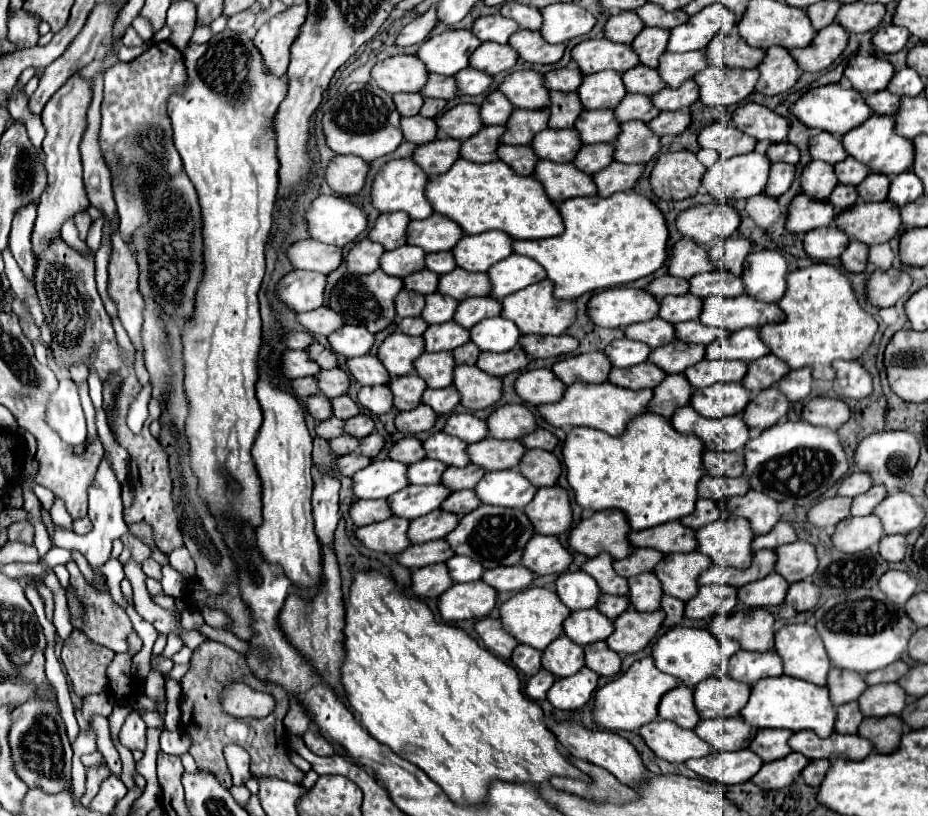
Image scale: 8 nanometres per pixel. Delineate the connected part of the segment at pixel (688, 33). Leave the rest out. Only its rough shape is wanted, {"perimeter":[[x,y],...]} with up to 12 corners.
{"perimeter":[[707,6],[671,30],[667,50],[705,50],[739,18],[725,6]]}

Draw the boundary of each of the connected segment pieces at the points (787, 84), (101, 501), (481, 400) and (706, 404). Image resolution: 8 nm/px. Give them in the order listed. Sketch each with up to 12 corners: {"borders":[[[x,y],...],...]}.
{"borders":[[[781,46],[769,48],[757,70],[755,90],[777,96],[801,76],[795,58]],[[103,458],[89,488],[93,532],[85,536],[53,524],[53,544],[79,550],[95,580],[109,592],[101,566],[123,522],[121,486]],[[457,366],[453,384],[469,410],[503,396],[501,378],[477,366]],[[729,382],[695,390],[689,404],[701,416],[741,414],[751,392]]]}

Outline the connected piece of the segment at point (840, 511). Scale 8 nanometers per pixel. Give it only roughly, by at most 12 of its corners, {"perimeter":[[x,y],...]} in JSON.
{"perimeter":[[827,498],[809,510],[809,522],[833,528],[849,516],[851,498]]}

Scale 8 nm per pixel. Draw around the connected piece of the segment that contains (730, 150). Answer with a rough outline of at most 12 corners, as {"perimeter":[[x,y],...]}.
{"perimeter":[[715,122],[699,132],[701,148],[719,158],[753,152],[757,140]]}

